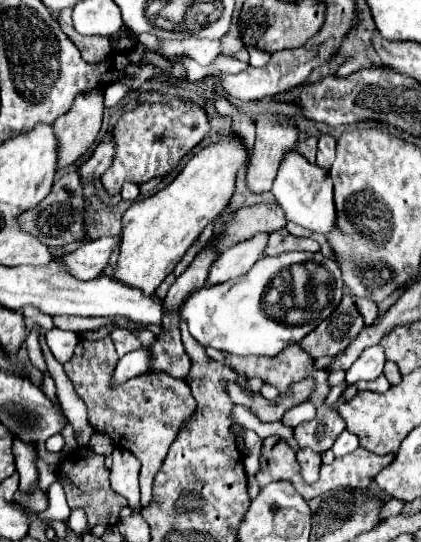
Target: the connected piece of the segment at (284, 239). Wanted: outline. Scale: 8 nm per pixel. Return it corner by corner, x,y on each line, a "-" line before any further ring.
278,230
270,234
266,256
278,256
288,250
306,250
306,252
320,252
320,244
312,238
296,238
288,230

